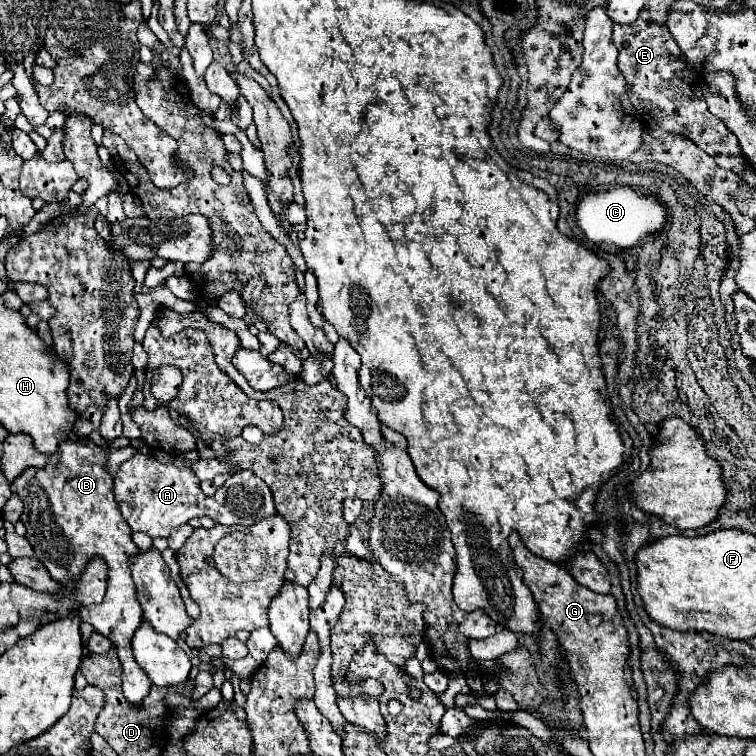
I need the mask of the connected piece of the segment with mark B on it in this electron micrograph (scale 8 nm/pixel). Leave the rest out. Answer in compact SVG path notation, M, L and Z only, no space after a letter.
M90 438L64 440L44 468L26 468L26 472L14 480L14 488L24 502L20 520L28 530L26 540L32 544L34 556L46 566L56 582L74 588L92 556L102 556L106 560L110 578L102 604L80 608L78 614L82 622L92 624L96 632L108 636L118 648L118 658L124 670L124 696L138 704L152 686L150 678L138 668L130 646L132 634L142 622L142 608L136 600L136 588L128 568L128 558L138 552L138 546L132 542L132 530L114 500L112 476L106 472L106 454L108 452L102 452L102 446L94 444Z

